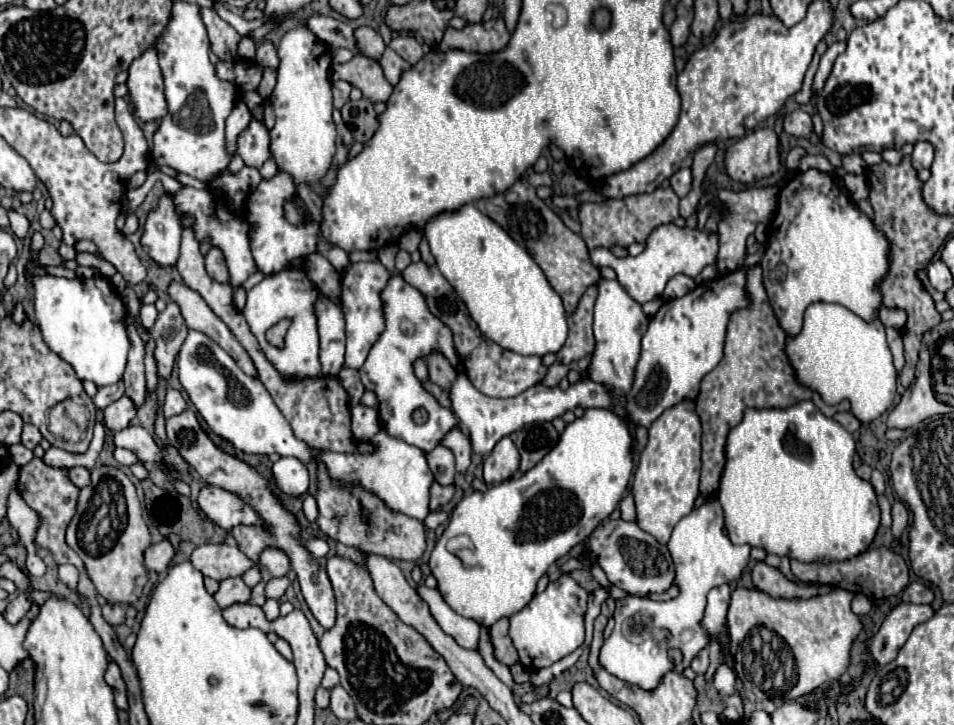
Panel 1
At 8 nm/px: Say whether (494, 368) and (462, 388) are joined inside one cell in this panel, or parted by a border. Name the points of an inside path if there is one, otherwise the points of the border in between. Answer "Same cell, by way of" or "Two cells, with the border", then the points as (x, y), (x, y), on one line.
Two cells, with the border (466, 375), (479, 392), (482, 392), (485, 396), (495, 398), (512, 398), (532, 388), (535, 384), (541, 383)

